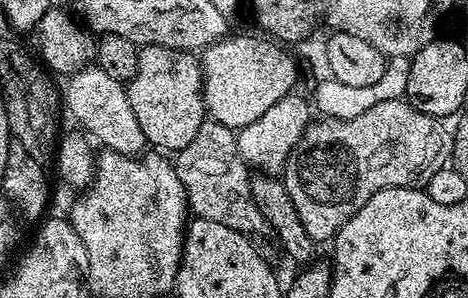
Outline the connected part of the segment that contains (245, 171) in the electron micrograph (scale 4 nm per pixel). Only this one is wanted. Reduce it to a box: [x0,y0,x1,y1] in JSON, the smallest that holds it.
[173,119,265,237]

